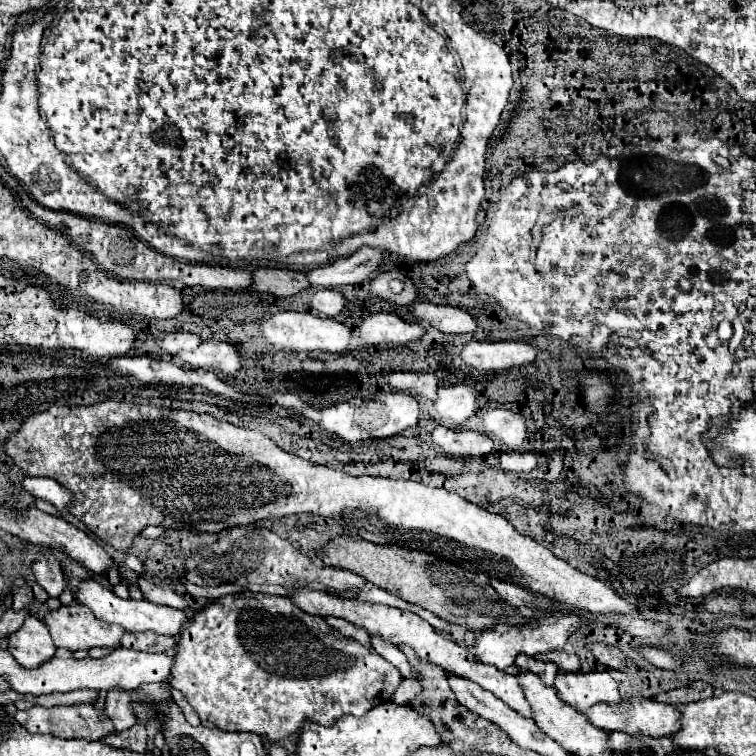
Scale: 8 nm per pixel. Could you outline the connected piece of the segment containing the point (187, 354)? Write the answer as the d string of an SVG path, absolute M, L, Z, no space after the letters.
M202 341L194 351L182 351L180 359L190 369L208 369L222 375L234 375L242 367L238 347L222 341Z

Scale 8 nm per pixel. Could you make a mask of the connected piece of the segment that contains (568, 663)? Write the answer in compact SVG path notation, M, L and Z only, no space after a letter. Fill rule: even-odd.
M552 649L550 653L542 653L542 655L538 655L538 659L542 659L542 661L552 661L552 663L556 663L562 671L578 671L578 669L580 669L580 659L578 659L578 655L566 653L566 651L562 651L562 649Z

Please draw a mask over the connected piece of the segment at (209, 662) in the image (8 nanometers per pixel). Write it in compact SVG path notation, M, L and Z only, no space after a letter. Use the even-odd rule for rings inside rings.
M242 591L236 595L226 595L226 597L220 597L216 601L210 601L204 609L196 611L192 621L182 629L180 639L178 639L174 665L172 665L170 685L172 685L172 689L178 689L188 699L188 703L196 709L196 713L200 715L202 721L210 721L218 729L224 729L224 731L252 731L260 737L268 737L270 741L280 741L288 735L298 733L306 721L318 723L318 725L332 725L342 715L362 717L366 711L380 705L382 701L390 701L390 697L394 695L394 689L398 689L402 679L404 679L402 673L392 663L388 663L384 657L380 657L372 645L360 645L358 641L344 637L342 633L338 633L336 629L326 625L326 621L322 617L312 617L312 615L304 613L302 609L294 607L286 597Z

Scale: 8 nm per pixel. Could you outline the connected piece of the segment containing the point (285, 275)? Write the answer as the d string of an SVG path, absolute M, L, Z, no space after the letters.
M258 269L258 271L254 271L252 289L262 291L262 293L270 293L276 297L292 297L308 287L310 287L310 281L306 281L304 271L292 271L292 269Z

